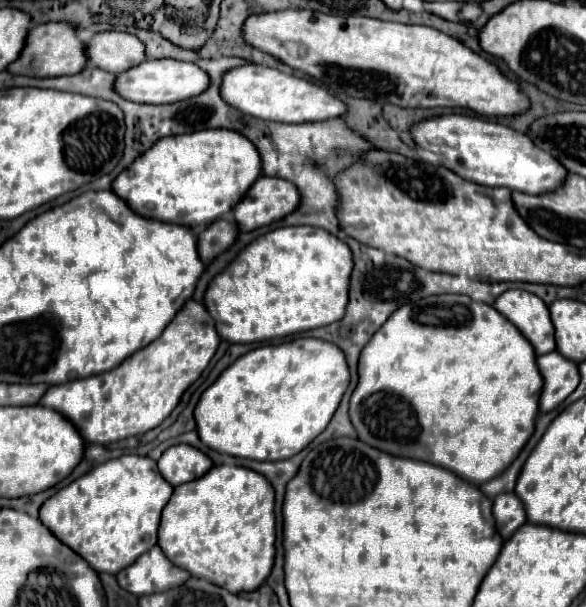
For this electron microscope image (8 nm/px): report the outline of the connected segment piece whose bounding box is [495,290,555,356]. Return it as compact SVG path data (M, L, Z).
M507 290L507 292L503 292L503 296L499 296L499 300L495 302L495 308L521 330L521 334L533 344L533 348L539 356L555 350L555 336L553 336L555 328L549 318L549 308L539 296L525 292L525 290Z

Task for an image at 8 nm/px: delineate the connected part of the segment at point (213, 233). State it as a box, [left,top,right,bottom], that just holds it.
[199,218,239,264]

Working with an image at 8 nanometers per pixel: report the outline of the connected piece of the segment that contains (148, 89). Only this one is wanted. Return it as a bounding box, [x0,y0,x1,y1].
[115,60,211,104]

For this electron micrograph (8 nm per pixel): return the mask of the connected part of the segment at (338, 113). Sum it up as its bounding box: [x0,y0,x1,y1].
[221,64,347,122]

